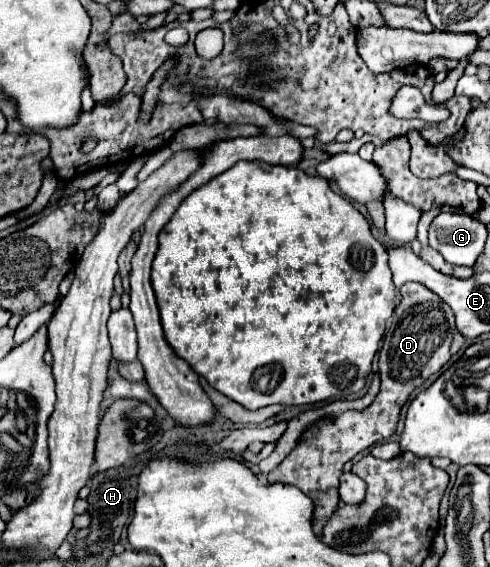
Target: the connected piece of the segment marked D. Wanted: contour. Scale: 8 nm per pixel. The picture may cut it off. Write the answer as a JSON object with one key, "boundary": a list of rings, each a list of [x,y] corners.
{"boundary":[[[405,283],[399,289],[399,305],[393,311],[383,337],[379,353],[381,391],[375,401],[365,411],[347,411],[339,417],[325,417],[307,427],[297,447],[269,473],[269,483],[295,485],[313,499],[313,531],[317,537],[321,537],[325,523],[339,505],[339,477],[343,473],[343,465],[357,453],[369,449],[377,441],[389,439],[395,433],[401,407],[411,391],[421,387],[449,361],[453,327],[455,315],[447,303],[421,283]]]}

